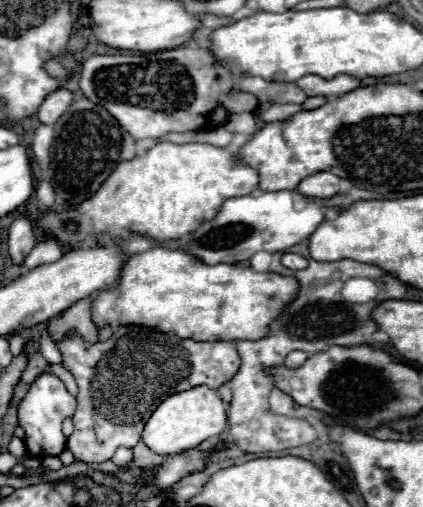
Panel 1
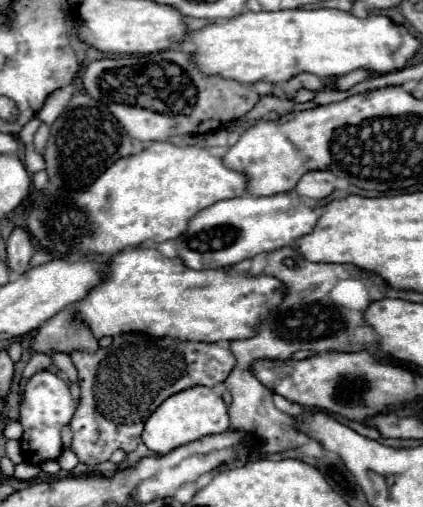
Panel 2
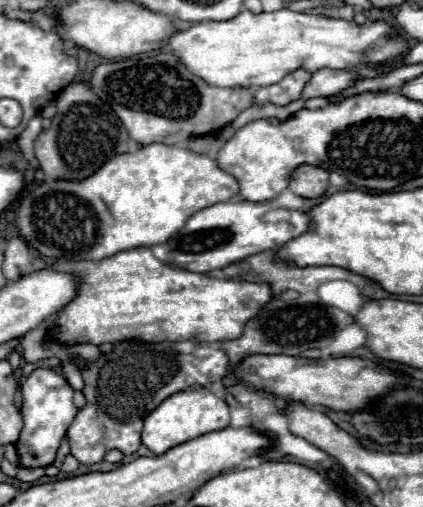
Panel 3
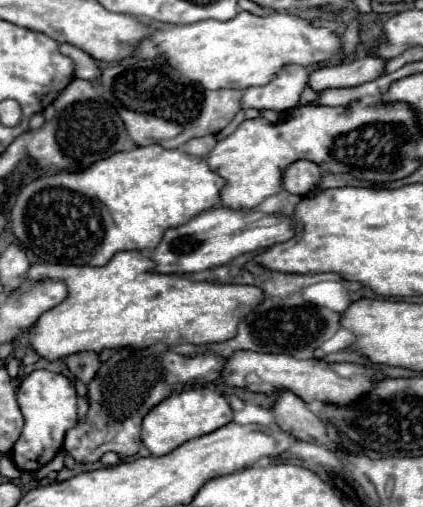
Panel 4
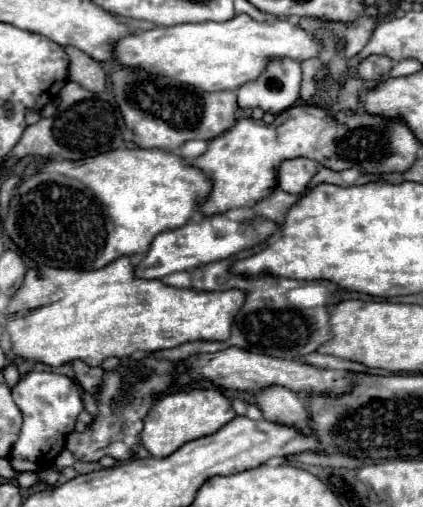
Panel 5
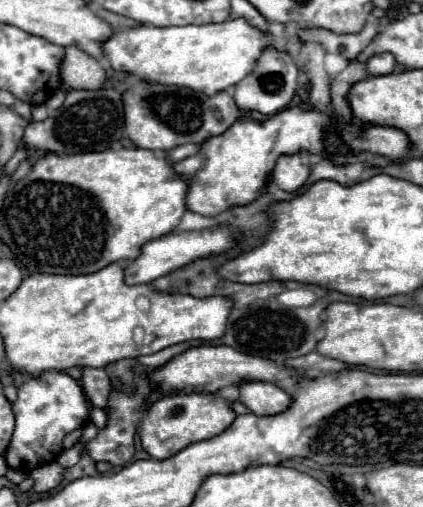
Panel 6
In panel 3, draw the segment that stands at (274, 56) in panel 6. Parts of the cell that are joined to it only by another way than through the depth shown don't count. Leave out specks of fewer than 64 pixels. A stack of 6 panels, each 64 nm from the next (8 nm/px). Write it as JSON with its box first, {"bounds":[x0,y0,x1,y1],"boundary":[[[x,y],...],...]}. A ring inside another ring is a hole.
{"bounds":[254,68,310,106],"boundary":[[[298,68],[290,74],[286,74],[280,82],[266,86],[266,88],[258,88],[254,92],[254,104],[256,106],[264,106],[264,104],[274,104],[274,106],[286,106],[294,100],[300,98],[304,84],[310,80],[310,74],[304,68]]]}

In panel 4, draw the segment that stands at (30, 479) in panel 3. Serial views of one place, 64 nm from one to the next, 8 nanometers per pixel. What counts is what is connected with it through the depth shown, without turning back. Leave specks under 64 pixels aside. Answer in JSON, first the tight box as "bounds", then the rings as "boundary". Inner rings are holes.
{"bounds":[33,450,66,480],"boundary":[[[62,450],[56,458],[53,458],[48,464],[45,464],[38,471],[33,473],[34,479],[41,480],[52,472],[59,472],[64,466],[64,454],[66,454],[66,450]]]}

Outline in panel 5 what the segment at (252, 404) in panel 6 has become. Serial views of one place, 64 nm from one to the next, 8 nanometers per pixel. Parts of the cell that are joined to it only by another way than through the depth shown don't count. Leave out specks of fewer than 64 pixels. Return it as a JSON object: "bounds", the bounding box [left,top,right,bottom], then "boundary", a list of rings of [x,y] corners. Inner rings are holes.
{"bounds":[254,386,308,428],"boundary":[[[266,386],[256,392],[254,398],[266,420],[278,424],[300,424],[300,428],[308,428],[308,412],[304,412],[304,402],[294,392],[282,386]]]}

